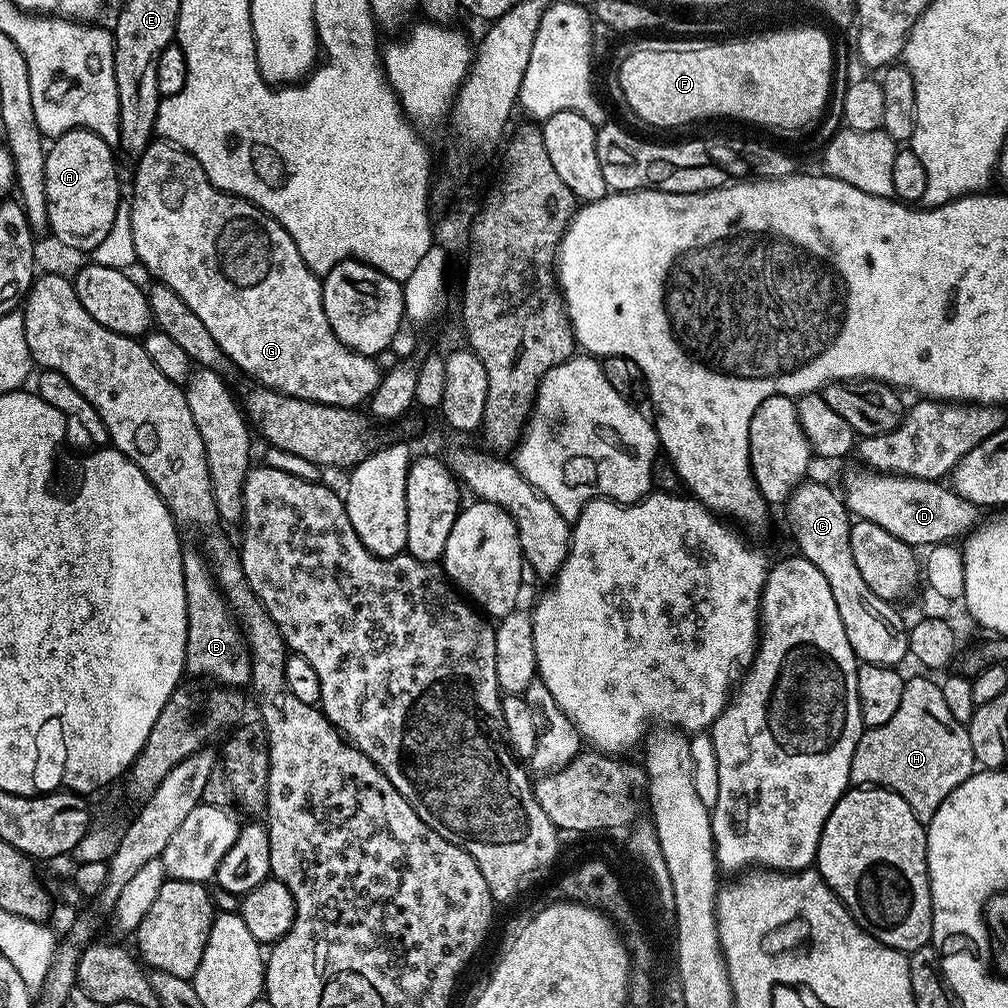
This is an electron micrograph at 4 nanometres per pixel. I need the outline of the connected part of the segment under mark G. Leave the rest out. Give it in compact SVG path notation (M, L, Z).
M153 139L135 164L137 166L136 174L132 178L130 226L134 226L136 259L141 265L144 263L156 275L155 279L159 283L165 284L190 306L194 314L198 316L199 321L214 336L214 341L229 357L233 365L239 370L241 368L246 375L253 376L253 381L259 382L267 388L272 388L274 391L284 392L286 395L297 396L300 399L346 408L356 408L367 402L378 386L382 375L381 368L373 357L363 356L360 352L355 352L353 348L347 348L334 334L334 330L326 318L321 277L316 276L306 266L294 238L290 238L288 231L273 216L266 215L255 204L248 200L241 200L240 197L232 195L231 192L222 192L219 188L216 188L210 182L210 178L206 178L206 170L202 170L198 158L194 158L184 148L180 148L168 140Z

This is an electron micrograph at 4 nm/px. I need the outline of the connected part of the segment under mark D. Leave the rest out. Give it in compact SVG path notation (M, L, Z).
M854 468L844 476L842 499L849 513L857 519L875 522L882 529L890 530L890 534L894 534L894 538L902 538L902 542L913 546L956 542L967 537L979 523L979 505L962 498L955 489L941 481L860 468Z

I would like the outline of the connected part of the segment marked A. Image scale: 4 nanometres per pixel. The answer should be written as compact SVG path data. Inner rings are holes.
M75 128L51 141L46 152L47 227L52 228L58 243L88 254L106 238L110 226L114 226L122 200L120 176L112 152L113 145L88 128Z

